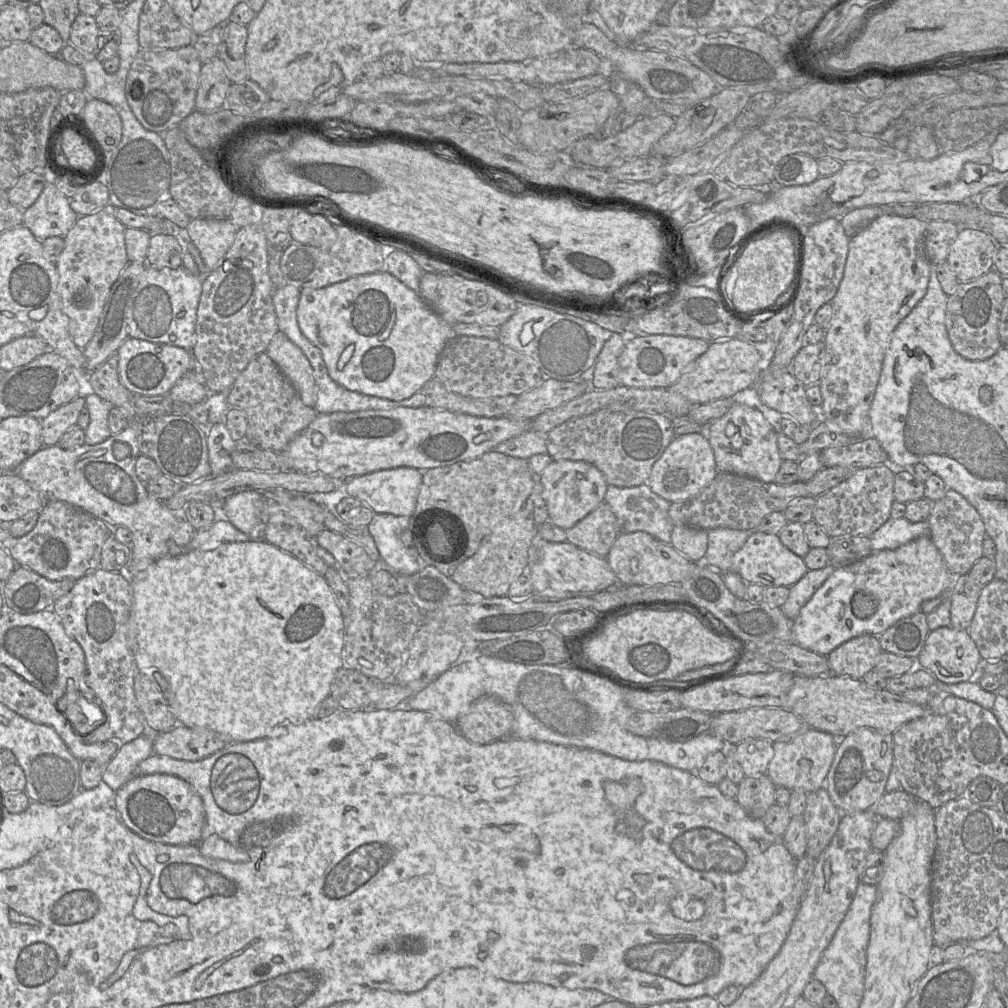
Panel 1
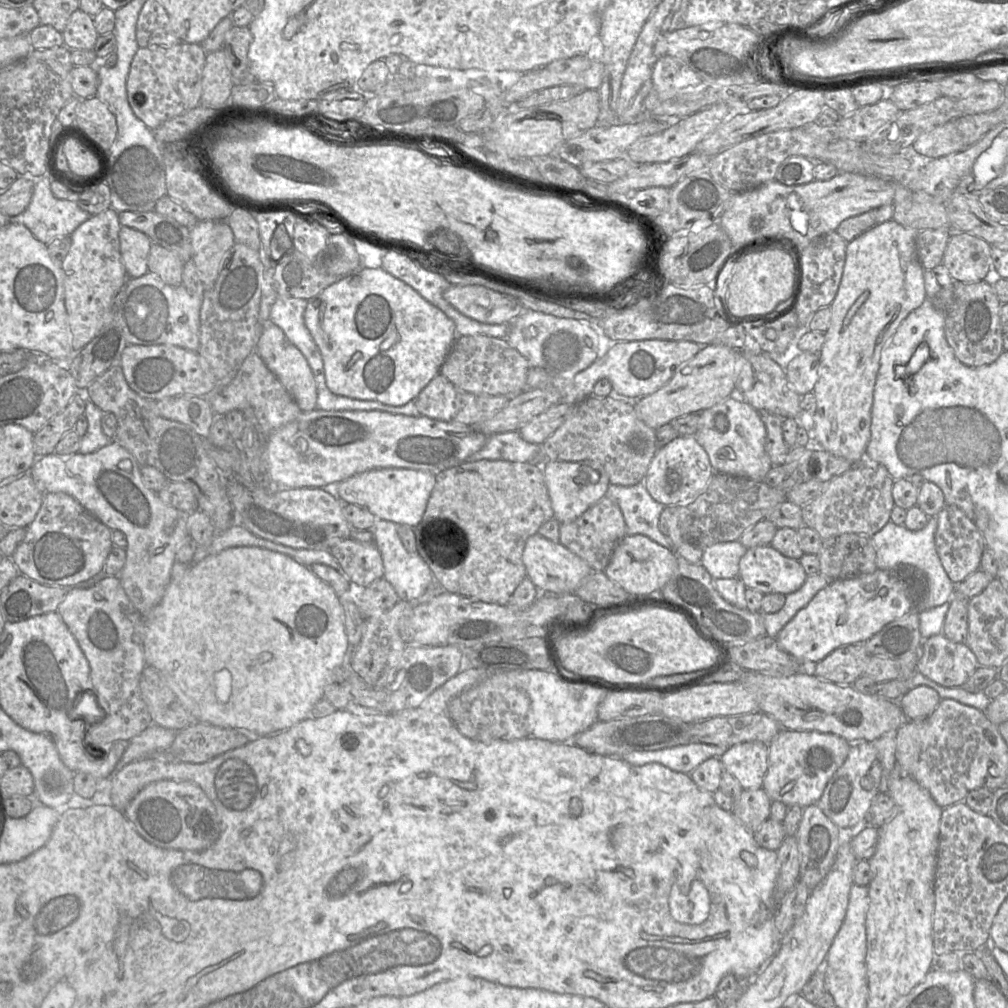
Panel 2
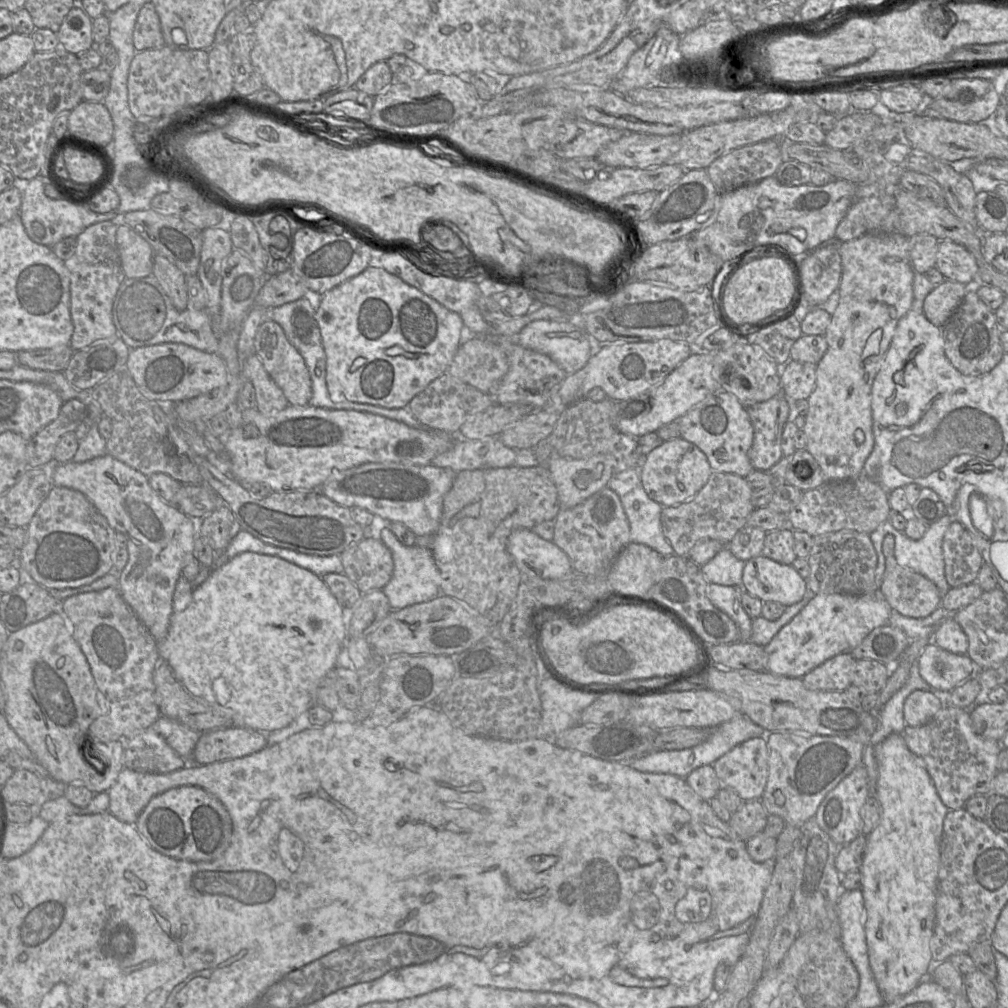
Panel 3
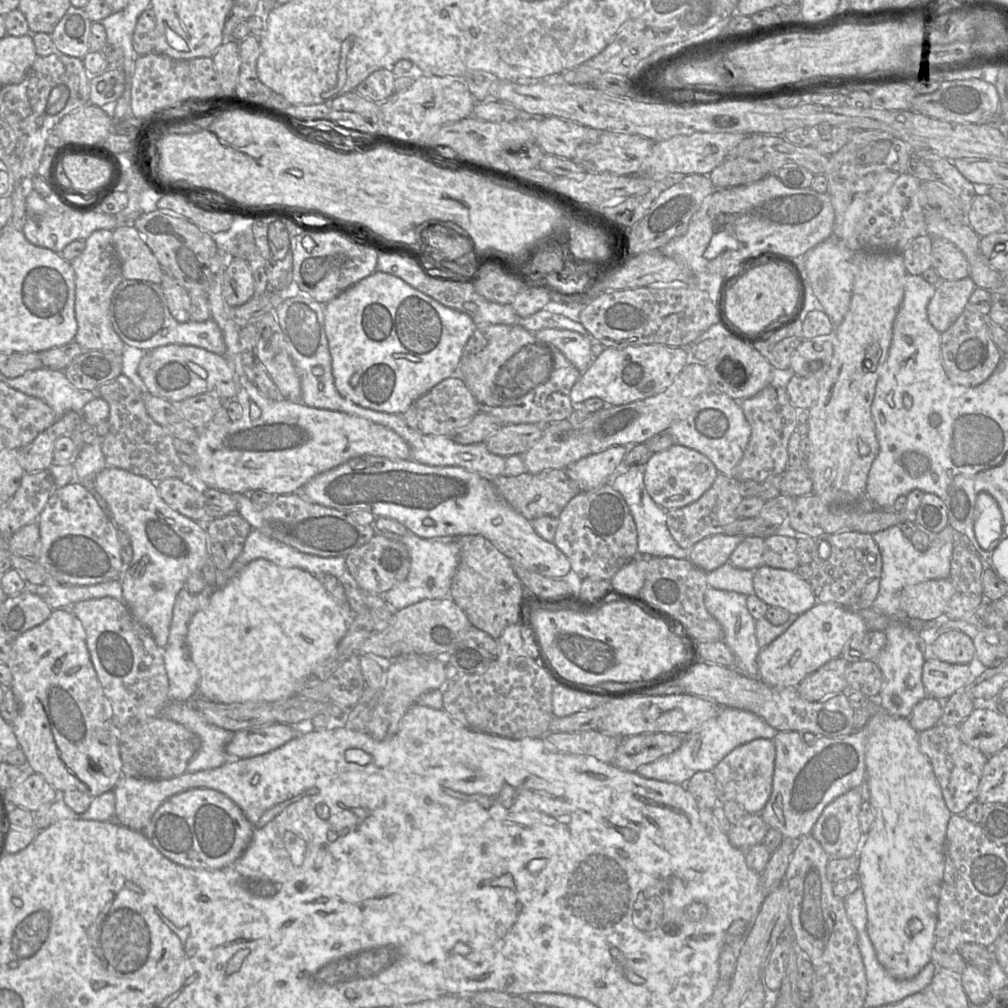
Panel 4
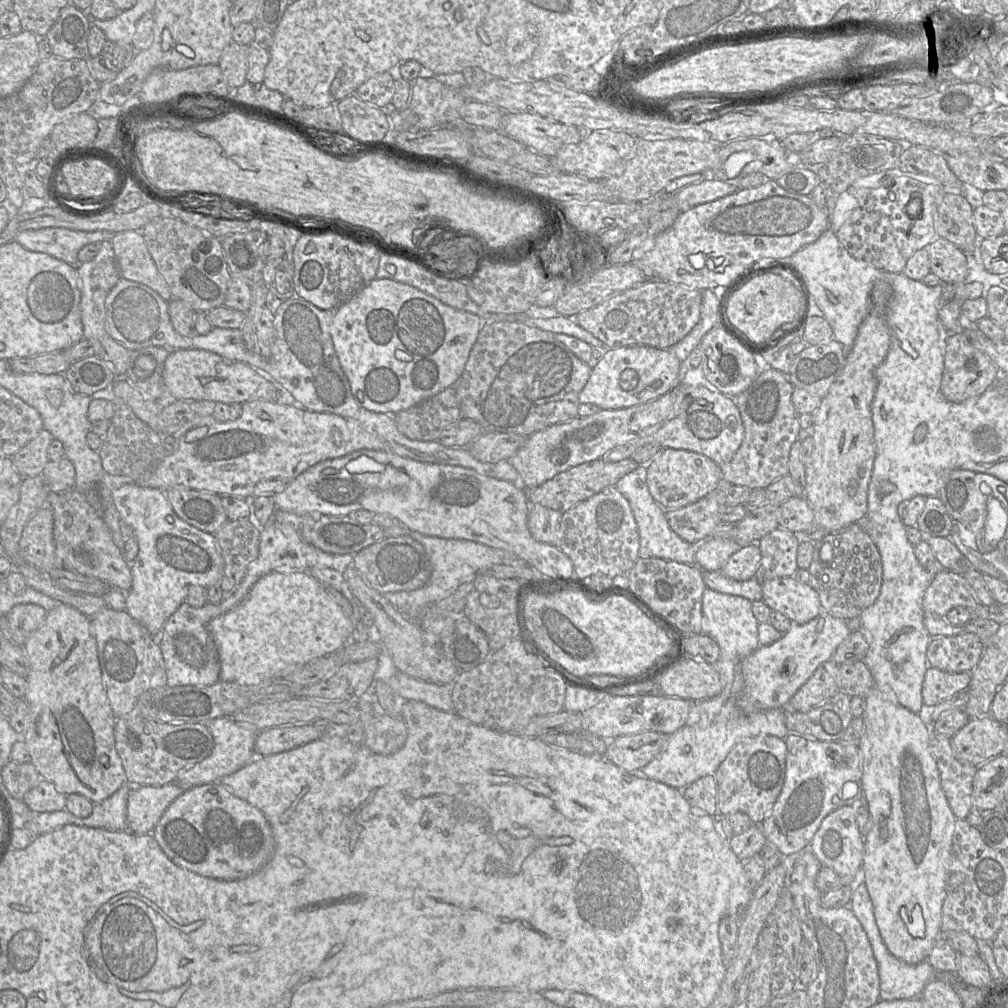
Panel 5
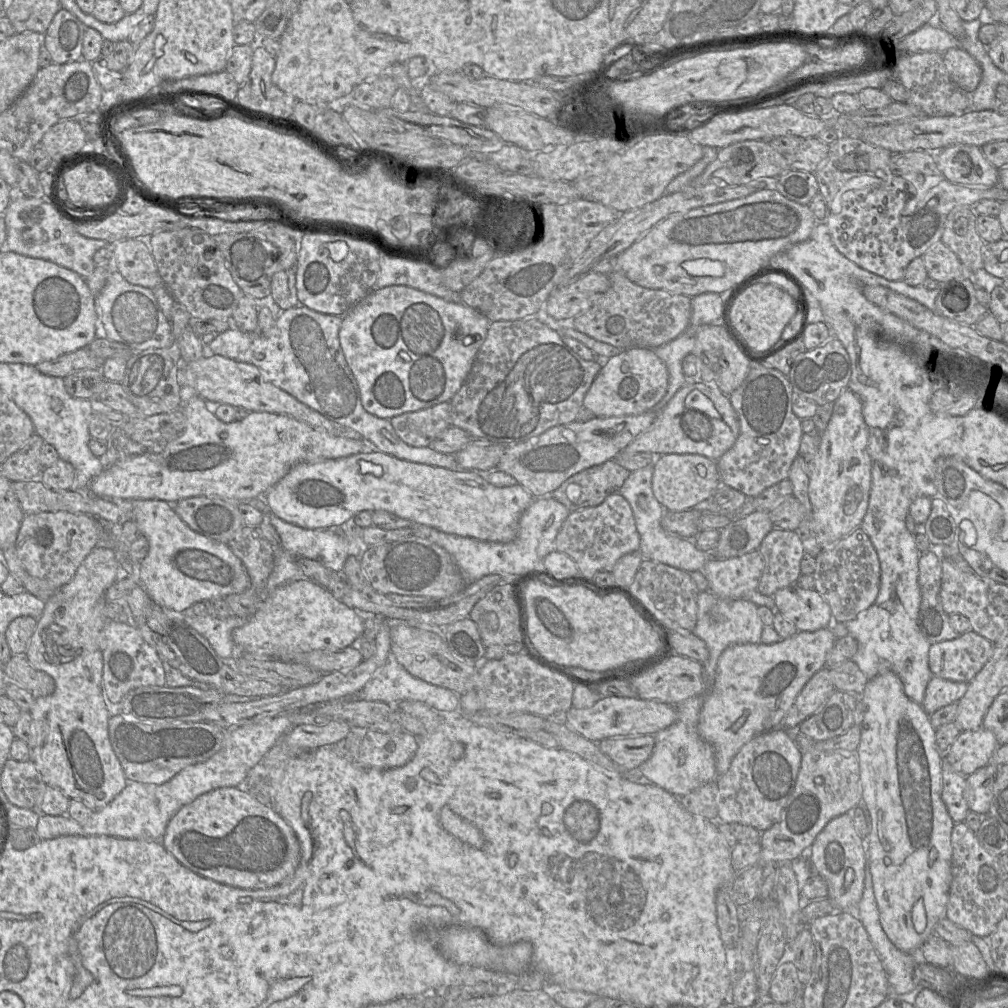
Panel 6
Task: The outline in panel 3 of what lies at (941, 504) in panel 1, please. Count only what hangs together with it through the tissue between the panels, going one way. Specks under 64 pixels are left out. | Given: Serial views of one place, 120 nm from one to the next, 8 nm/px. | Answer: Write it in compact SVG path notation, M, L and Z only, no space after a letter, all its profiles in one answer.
M954 520L946 530L942 551L950 587L977 581L984 561L972 534L959 521Z

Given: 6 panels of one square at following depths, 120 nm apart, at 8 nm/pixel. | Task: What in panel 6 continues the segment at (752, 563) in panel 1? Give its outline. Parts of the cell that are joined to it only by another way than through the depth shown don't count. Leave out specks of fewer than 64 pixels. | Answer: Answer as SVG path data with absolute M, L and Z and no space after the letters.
M795 583L778 590L772 597L776 611L792 622L798 631L813 632L833 623L831 608L816 589L803 589Z

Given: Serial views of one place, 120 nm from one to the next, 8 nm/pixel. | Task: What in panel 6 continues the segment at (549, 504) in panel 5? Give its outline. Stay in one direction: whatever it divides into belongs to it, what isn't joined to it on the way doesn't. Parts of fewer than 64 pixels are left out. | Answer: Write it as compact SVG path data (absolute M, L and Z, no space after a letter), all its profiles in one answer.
M611 459L569 477L551 497L570 512L598 506L609 495L619 493L630 473Z

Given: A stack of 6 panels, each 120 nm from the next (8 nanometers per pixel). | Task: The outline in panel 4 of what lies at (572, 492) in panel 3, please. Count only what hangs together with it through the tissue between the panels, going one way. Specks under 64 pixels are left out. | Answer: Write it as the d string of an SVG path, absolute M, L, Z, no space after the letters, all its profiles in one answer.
M613 446L584 457L564 470L568 477L578 484L581 492L590 492L611 482L614 470L623 461L627 452L628 447Z

